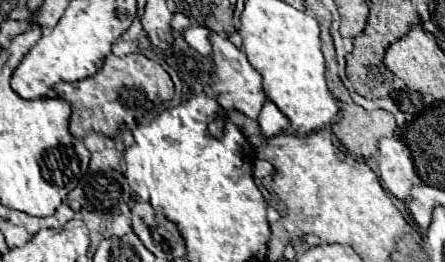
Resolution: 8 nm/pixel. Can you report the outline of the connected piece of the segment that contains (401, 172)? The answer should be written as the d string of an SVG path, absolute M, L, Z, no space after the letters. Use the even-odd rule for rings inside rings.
M394 137L380 141L380 177L392 195L402 201L408 199L410 187L418 181L418 175L404 141Z

